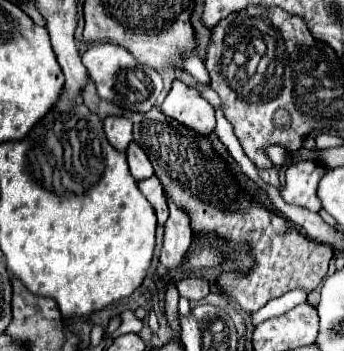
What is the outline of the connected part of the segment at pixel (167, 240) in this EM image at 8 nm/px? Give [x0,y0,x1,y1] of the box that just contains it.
[160,204,192,274]

